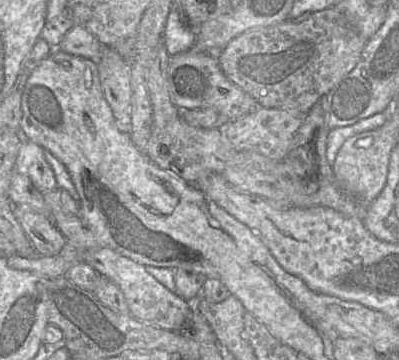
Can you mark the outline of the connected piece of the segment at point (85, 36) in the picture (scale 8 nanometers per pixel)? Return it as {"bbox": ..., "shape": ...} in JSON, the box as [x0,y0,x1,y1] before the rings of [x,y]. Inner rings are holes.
{"bbox":[57,25,102,63],"shape":[[[74,25],[63,37],[57,49],[98,63],[102,44],[86,29]]]}

